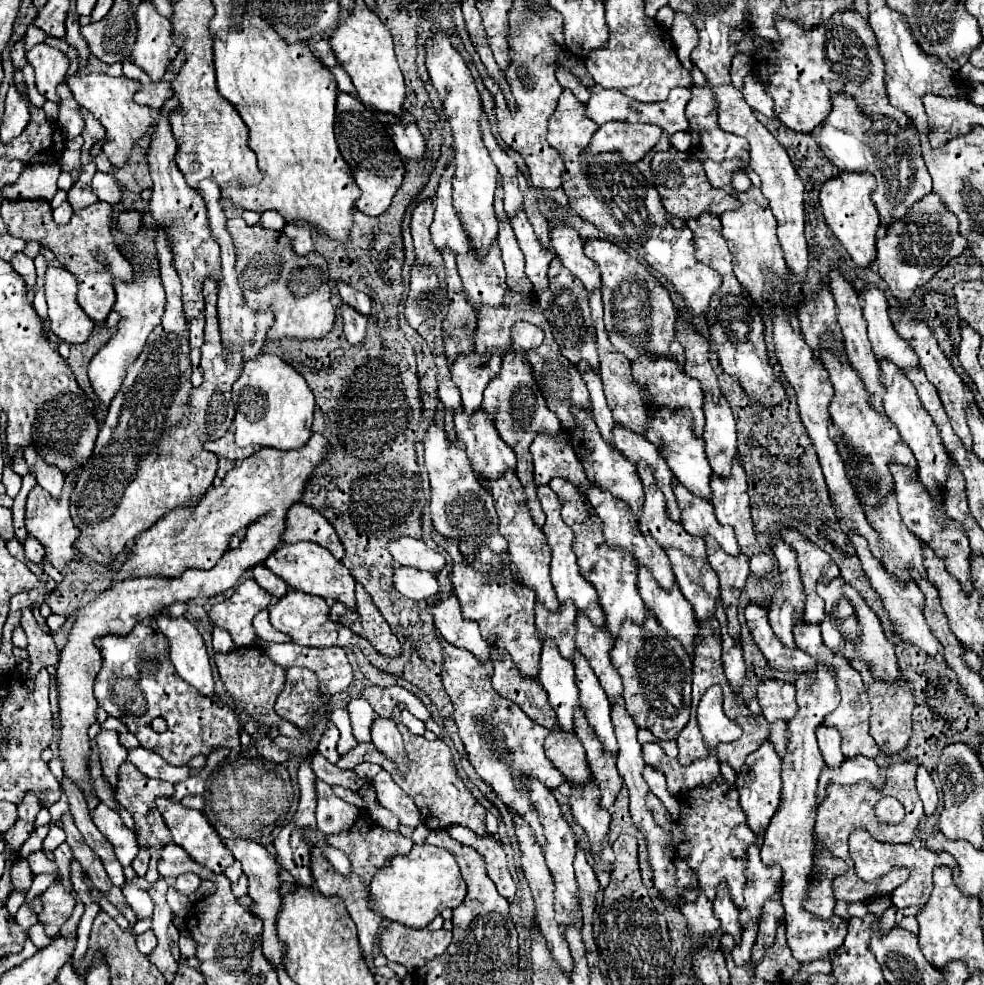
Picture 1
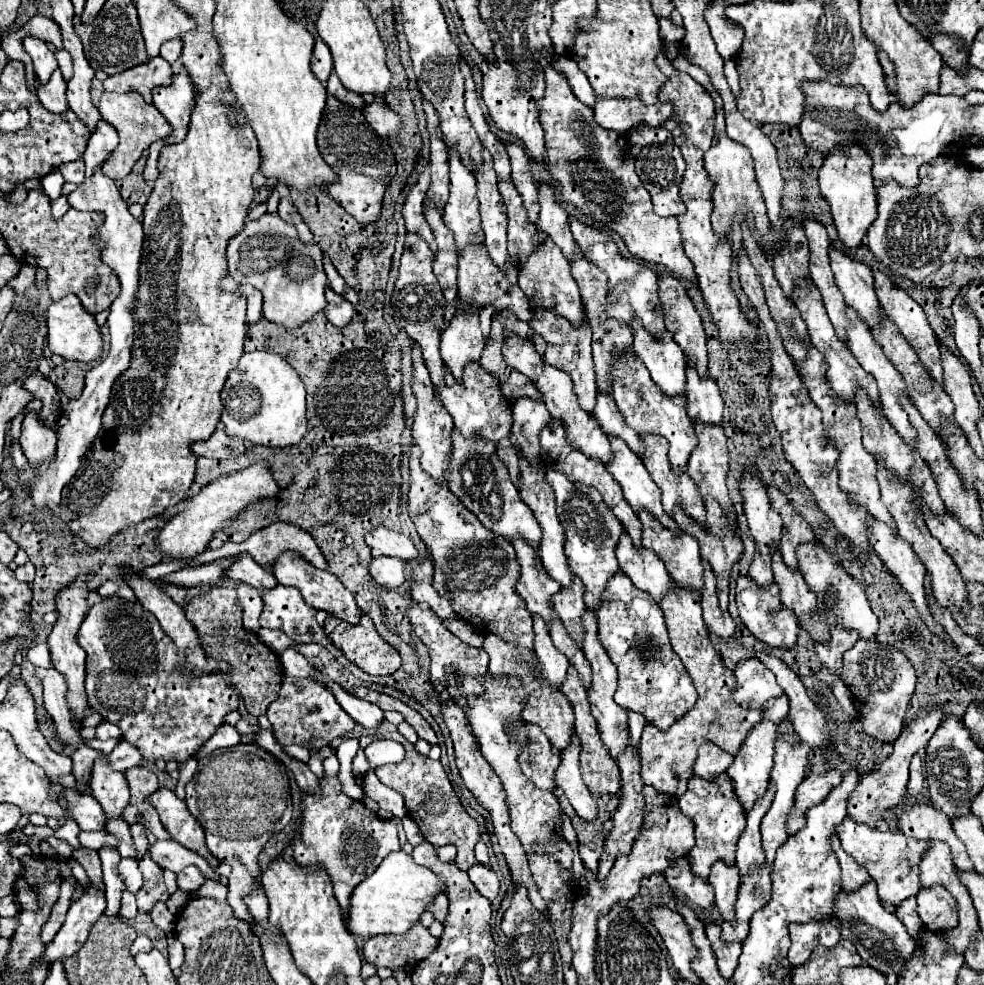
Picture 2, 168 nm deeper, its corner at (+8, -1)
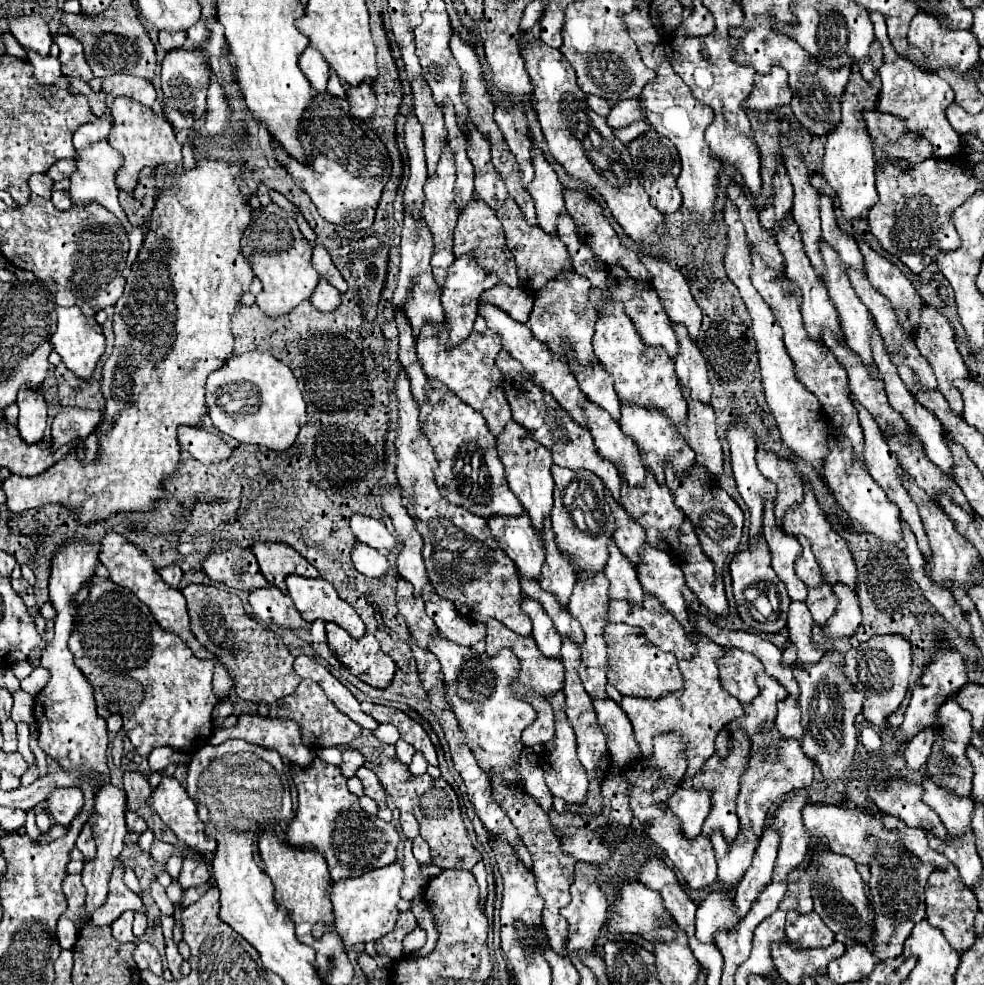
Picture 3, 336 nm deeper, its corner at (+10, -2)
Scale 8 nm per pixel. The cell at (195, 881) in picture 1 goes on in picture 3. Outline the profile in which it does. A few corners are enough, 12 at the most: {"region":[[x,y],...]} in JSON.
{"region":[[189,850],[177,882],[201,886],[211,878],[201,852]]}

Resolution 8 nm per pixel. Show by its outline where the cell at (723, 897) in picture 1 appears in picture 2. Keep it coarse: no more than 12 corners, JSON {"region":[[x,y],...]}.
{"region":[[713,863],[709,885],[723,921],[735,921],[739,869]]}

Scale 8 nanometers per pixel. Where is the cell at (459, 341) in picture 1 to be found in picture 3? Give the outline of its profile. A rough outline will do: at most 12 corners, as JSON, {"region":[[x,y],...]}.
{"region":[[445,144],[427,178],[423,220],[433,234],[433,276],[453,264],[457,204],[453,150]]}

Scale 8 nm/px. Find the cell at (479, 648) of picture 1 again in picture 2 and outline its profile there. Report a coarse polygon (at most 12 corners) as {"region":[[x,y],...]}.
{"region":[[431,555],[415,565],[411,595],[427,603],[443,621],[455,617],[447,599],[433,587]]}

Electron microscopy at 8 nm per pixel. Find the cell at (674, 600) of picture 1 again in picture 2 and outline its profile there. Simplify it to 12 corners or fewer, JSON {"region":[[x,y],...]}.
{"region":[[627,533],[617,545],[621,571],[657,603],[673,585],[663,561],[637,549]]}

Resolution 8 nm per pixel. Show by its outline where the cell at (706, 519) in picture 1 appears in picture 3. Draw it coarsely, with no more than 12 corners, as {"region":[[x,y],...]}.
{"region":[[621,404],[619,424],[659,484],[665,462],[687,472],[695,462],[673,424],[639,404]]}

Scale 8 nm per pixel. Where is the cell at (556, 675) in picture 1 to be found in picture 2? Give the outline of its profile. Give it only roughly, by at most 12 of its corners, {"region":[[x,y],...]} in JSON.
{"region":[[533,617],[535,655],[543,679],[557,691],[569,661],[551,643],[547,625]]}

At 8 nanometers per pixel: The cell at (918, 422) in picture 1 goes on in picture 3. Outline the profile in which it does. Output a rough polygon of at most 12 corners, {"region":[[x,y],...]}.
{"region":[[821,240],[825,284],[847,344],[871,376],[873,322],[841,260]]}

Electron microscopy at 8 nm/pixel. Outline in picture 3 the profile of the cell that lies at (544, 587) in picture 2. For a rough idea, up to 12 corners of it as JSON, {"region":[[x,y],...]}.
{"region":[[491,516],[487,526],[523,576],[545,562],[541,534],[521,516]]}

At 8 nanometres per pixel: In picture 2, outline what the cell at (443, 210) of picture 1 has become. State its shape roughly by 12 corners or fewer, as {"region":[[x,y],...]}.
{"region":[[423,101],[431,135],[431,187],[427,197],[443,211],[449,195],[447,147],[437,111]]}

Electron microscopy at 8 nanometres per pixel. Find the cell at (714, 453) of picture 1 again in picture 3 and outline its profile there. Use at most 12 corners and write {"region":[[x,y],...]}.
{"region":[[673,324],[679,342],[675,374],[691,398],[709,402],[705,360],[683,324]]}

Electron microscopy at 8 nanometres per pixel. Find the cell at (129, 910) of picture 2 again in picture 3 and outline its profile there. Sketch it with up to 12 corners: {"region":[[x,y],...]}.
{"region":[[133,912],[111,924],[115,940],[133,942]]}

